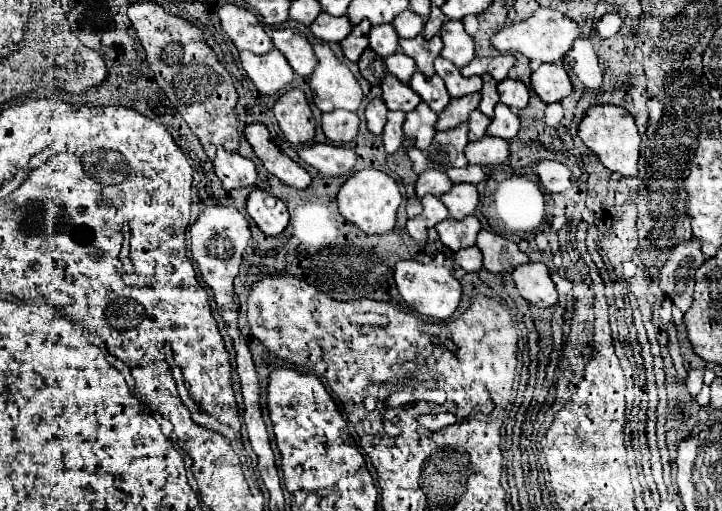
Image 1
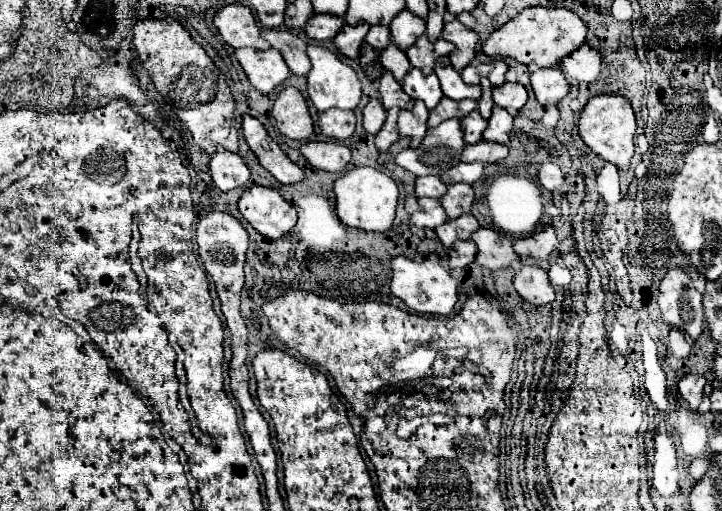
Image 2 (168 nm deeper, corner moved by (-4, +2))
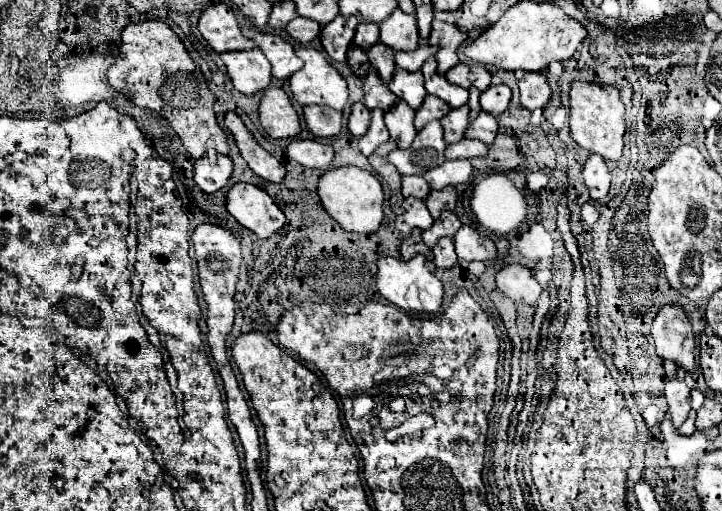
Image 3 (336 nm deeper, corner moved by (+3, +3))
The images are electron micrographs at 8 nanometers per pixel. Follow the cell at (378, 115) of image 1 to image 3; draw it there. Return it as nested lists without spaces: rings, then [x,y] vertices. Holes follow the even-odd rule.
[[[355,103],[351,107],[351,115],[349,115],[349,131],[355,137],[361,137],[367,133],[369,129],[369,119],[371,119],[371,111],[363,105],[363,103]]]

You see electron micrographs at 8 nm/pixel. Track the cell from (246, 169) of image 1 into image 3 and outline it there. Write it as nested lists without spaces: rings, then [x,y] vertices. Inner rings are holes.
[[[217,155],[215,163],[211,163],[207,157],[201,157],[195,161],[193,179],[203,193],[211,195],[227,185],[231,171],[233,171],[233,163],[227,155]]]

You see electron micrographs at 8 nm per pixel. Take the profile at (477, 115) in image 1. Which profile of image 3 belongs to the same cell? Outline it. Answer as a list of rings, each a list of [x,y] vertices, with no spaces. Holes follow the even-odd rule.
[[[463,105],[459,109],[453,109],[449,111],[443,119],[441,119],[441,125],[443,125],[443,133],[445,133],[445,139],[447,143],[457,143],[463,139],[463,131],[467,129],[469,125],[469,107]]]

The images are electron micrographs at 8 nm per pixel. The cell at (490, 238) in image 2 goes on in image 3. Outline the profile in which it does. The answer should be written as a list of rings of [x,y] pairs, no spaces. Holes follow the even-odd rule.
[[[461,225],[461,229],[453,237],[455,253],[463,261],[487,261],[497,257],[495,243],[489,237],[481,237],[469,225]]]

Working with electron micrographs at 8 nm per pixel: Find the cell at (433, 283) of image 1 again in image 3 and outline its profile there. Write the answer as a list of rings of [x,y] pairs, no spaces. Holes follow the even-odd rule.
[[[415,255],[409,261],[381,257],[377,261],[377,289],[389,303],[407,313],[437,313],[443,301],[443,283],[427,267],[427,259],[423,255]]]

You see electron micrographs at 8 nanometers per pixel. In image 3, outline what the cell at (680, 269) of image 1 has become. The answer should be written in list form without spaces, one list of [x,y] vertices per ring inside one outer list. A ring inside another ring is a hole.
[[[663,305],[651,323],[651,337],[661,359],[673,361],[685,371],[695,371],[695,337],[681,307]]]

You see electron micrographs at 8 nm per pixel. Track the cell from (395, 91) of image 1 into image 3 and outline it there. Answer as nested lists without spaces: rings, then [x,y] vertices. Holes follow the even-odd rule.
[[[369,71],[369,75],[365,77],[363,93],[365,93],[363,105],[365,105],[367,109],[383,109],[383,111],[389,111],[389,109],[399,101],[399,99],[387,89],[387,85],[379,79],[377,71]]]

